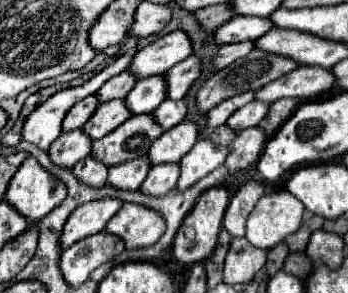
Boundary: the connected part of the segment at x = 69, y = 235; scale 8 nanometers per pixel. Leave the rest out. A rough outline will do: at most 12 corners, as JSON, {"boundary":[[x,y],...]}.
{"boundary":[[123,204],[75,208],[59,236],[61,248],[101,232]]}

